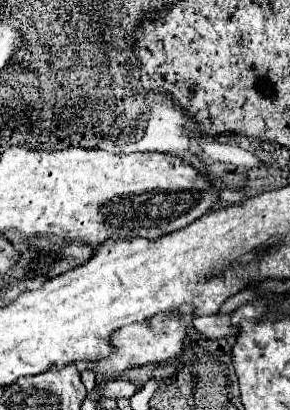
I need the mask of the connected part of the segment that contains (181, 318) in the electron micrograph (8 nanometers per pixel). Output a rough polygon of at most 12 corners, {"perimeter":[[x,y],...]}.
{"perimeter":[[192,304],[110,336],[92,370],[110,380],[164,362],[204,338]]}

